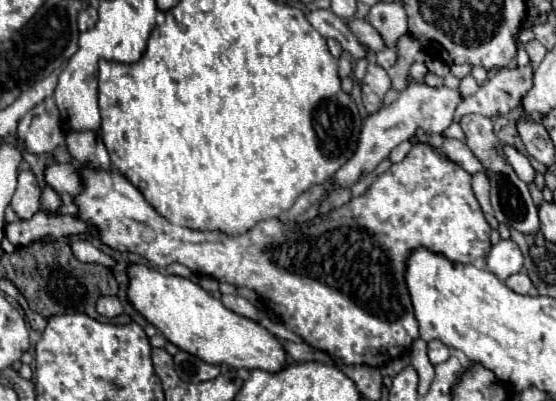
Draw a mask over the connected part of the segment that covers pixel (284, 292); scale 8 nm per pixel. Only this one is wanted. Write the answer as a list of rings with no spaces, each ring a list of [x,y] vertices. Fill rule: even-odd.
[[[416,144],[402,162],[392,164],[380,174],[364,196],[352,198],[348,204],[330,212],[330,216],[326,216],[328,220],[314,218],[312,224],[290,226],[280,224],[280,220],[274,218],[258,222],[252,230],[240,236],[198,232],[172,224],[156,212],[120,172],[100,172],[80,166],[80,174],[84,178],[84,190],[74,198],[80,210],[78,216],[98,228],[104,244],[122,252],[136,252],[158,270],[164,270],[172,262],[180,262],[194,274],[206,274],[218,282],[234,286],[248,286],[262,300],[266,298],[270,310],[282,318],[288,330],[302,336],[310,346],[338,356],[344,364],[368,364],[380,368],[388,360],[410,350],[412,342],[420,338],[418,322],[404,284],[410,250],[426,246],[454,262],[468,264],[486,256],[492,246],[492,230],[484,222],[480,204],[470,188],[472,176],[458,164],[442,160],[426,144]]]

